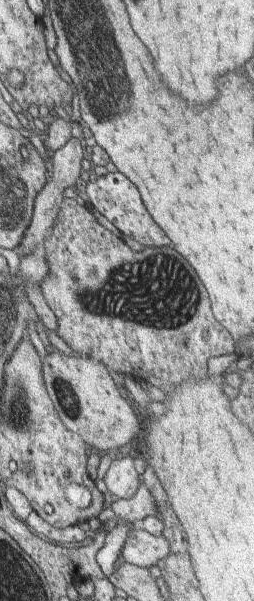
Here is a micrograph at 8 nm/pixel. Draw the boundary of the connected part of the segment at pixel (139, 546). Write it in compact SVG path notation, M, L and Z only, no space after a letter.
M140 524L132 527L122 549L121 561L149 568L169 555L171 547L165 536L151 535Z

